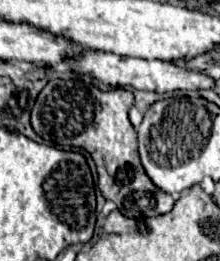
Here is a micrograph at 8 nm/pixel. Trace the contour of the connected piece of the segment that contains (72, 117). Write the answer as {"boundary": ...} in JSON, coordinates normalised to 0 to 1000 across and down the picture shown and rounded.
{"boundary":[[[373,299],[318,307],[227,307],[173,360],[145,414],[145,490],[155,506],[255,559],[336,559],[391,575],[445,644],[445,720],[482,766],[509,766],[536,805],[582,835],[682,835],[782,805],[791,759],[727,736],[673,690],[636,605],[618,498],[582,460],[582,421],[609,398],[591,345],[445,345],[373,314]]]}

